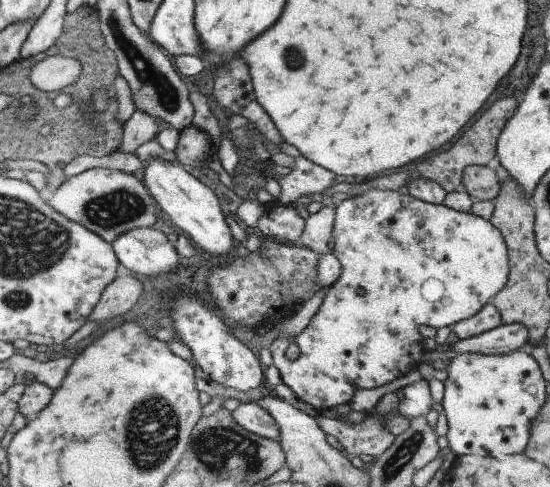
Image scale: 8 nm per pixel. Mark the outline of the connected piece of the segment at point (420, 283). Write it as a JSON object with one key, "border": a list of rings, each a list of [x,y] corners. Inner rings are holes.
{"border":[[[372,189],[363,195],[355,195],[351,199],[342,201],[335,209],[333,254],[339,258],[343,266],[343,273],[337,283],[328,289],[323,304],[310,320],[308,326],[295,338],[290,339],[287,334],[287,323],[291,315],[283,316],[283,320],[274,325],[278,333],[271,345],[274,366],[280,372],[282,384],[286,385],[294,397],[313,406],[318,414],[328,409],[337,408],[341,404],[349,404],[359,388],[370,389],[385,386],[395,379],[403,377],[409,371],[416,370],[418,364],[422,362],[423,352],[426,352],[422,346],[424,336],[427,336],[430,331],[443,326],[455,325],[458,321],[474,316],[484,305],[498,295],[499,290],[503,289],[508,280],[508,257],[502,232],[495,228],[491,222],[483,220],[471,212],[461,213],[444,205],[421,201],[410,194],[405,195],[401,192],[382,189]],[[294,346],[299,349],[299,354],[297,354],[297,358],[289,358],[289,348]]]}

